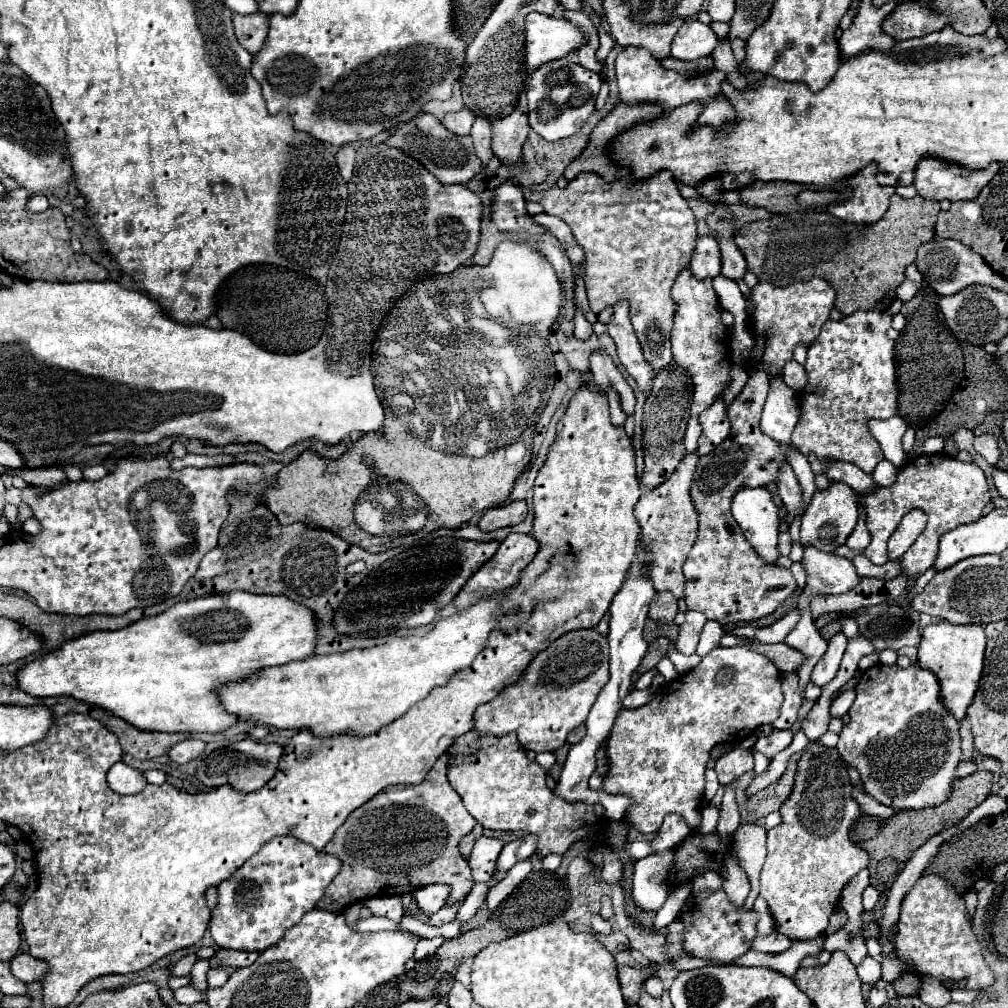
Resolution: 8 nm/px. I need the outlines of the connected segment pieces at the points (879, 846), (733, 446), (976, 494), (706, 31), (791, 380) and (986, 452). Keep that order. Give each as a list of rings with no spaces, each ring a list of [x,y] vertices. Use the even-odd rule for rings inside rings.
[[[973,772],[973,774],[953,782],[953,794],[949,794],[949,800],[945,800],[945,804],[939,804],[933,808],[921,808],[917,812],[899,812],[885,824],[879,818],[867,816],[867,836],[859,834],[861,832],[859,824],[855,826],[853,836],[855,836],[855,840],[867,844],[867,854],[869,854],[867,868],[871,872],[871,880],[875,880],[879,886],[883,882],[893,882],[899,876],[899,872],[903,870],[909,856],[921,844],[925,844],[933,834],[939,834],[943,828],[949,828],[949,826],[957,824],[963,816],[967,816],[977,804],[981,804],[989,796],[991,786],[993,786],[993,776],[989,772]]]
[[[755,370],[739,398],[733,400],[729,408],[731,434],[711,454],[699,458],[697,476],[693,476],[691,500],[699,514],[699,534],[683,566],[683,574],[687,578],[685,602],[689,610],[703,612],[709,620],[719,624],[751,622],[773,614],[797,590],[791,570],[765,566],[765,562],[749,548],[741,528],[737,528],[737,522],[729,512],[733,492],[737,492],[737,488],[757,488],[775,482],[779,462],[787,460],[785,450],[757,426],[757,414],[763,410],[767,392],[769,378]]]
[[[945,454],[917,456],[899,470],[895,484],[887,488],[877,488],[877,492],[867,494],[867,496],[859,496],[859,504],[865,510],[865,524],[871,534],[871,544],[865,548],[863,554],[873,564],[885,564],[889,560],[887,558],[889,536],[895,532],[901,518],[911,508],[919,508],[927,514],[927,526],[915,540],[915,544],[907,550],[907,554],[901,556],[901,564],[903,564],[903,574],[907,574],[909,578],[921,576],[927,568],[933,566],[937,558],[939,538],[961,524],[979,520],[989,500],[991,500],[991,494],[989,494],[987,480],[985,480],[983,470],[977,464],[959,462]]]
[[[691,18],[675,36],[675,56],[681,60],[697,60],[709,56],[717,46],[717,36],[707,24]]]
[[[789,360],[785,366],[783,366],[783,382],[787,386],[791,386],[793,390],[799,390],[801,386],[807,384],[807,372],[803,370],[803,366],[795,360]]]
[[[981,434],[981,436],[975,436],[975,442],[973,442],[973,448],[979,456],[985,458],[985,462],[989,466],[997,466],[997,462],[1001,460],[1001,448],[997,444],[997,438],[993,434]]]

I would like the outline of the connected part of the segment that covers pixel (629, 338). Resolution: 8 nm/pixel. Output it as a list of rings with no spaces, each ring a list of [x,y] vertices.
[[[619,300],[613,306],[613,316],[607,324],[607,334],[613,338],[613,342],[617,346],[617,356],[621,360],[621,364],[625,366],[625,370],[635,378],[639,388],[645,390],[649,386],[649,382],[653,380],[653,374],[651,374],[651,366],[647,366],[643,360],[641,346],[633,332],[627,300]]]

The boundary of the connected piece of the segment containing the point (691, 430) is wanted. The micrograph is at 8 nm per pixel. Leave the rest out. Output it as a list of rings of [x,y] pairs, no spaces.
[[[685,268],[675,284],[673,284],[673,300],[677,304],[677,316],[673,316],[671,328],[671,344],[673,344],[673,360],[681,366],[693,380],[693,402],[690,407],[690,418],[684,436],[686,455],[697,450],[698,439],[701,436],[699,414],[707,410],[713,400],[723,396],[723,390],[731,384],[729,370],[731,348],[729,348],[729,328],[721,322],[721,304],[713,290],[711,280],[699,280],[693,276],[689,268]]]

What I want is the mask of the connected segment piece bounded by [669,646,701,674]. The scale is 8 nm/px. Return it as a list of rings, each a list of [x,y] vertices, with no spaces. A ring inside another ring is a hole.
[[[671,646],[671,648],[669,648],[669,660],[675,664],[675,668],[677,668],[681,674],[685,674],[685,672],[693,670],[693,668],[699,664],[701,657],[696,653],[689,656],[683,656],[683,654],[679,654],[679,652]]]

